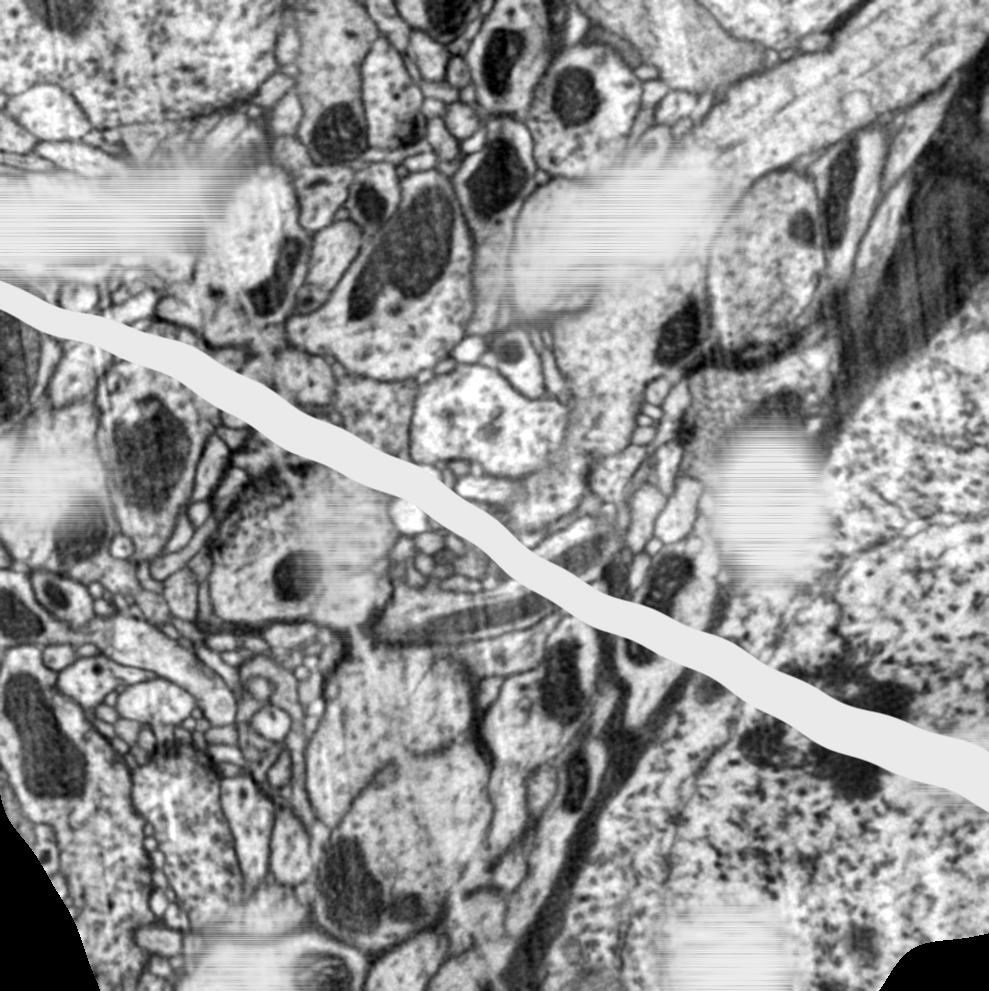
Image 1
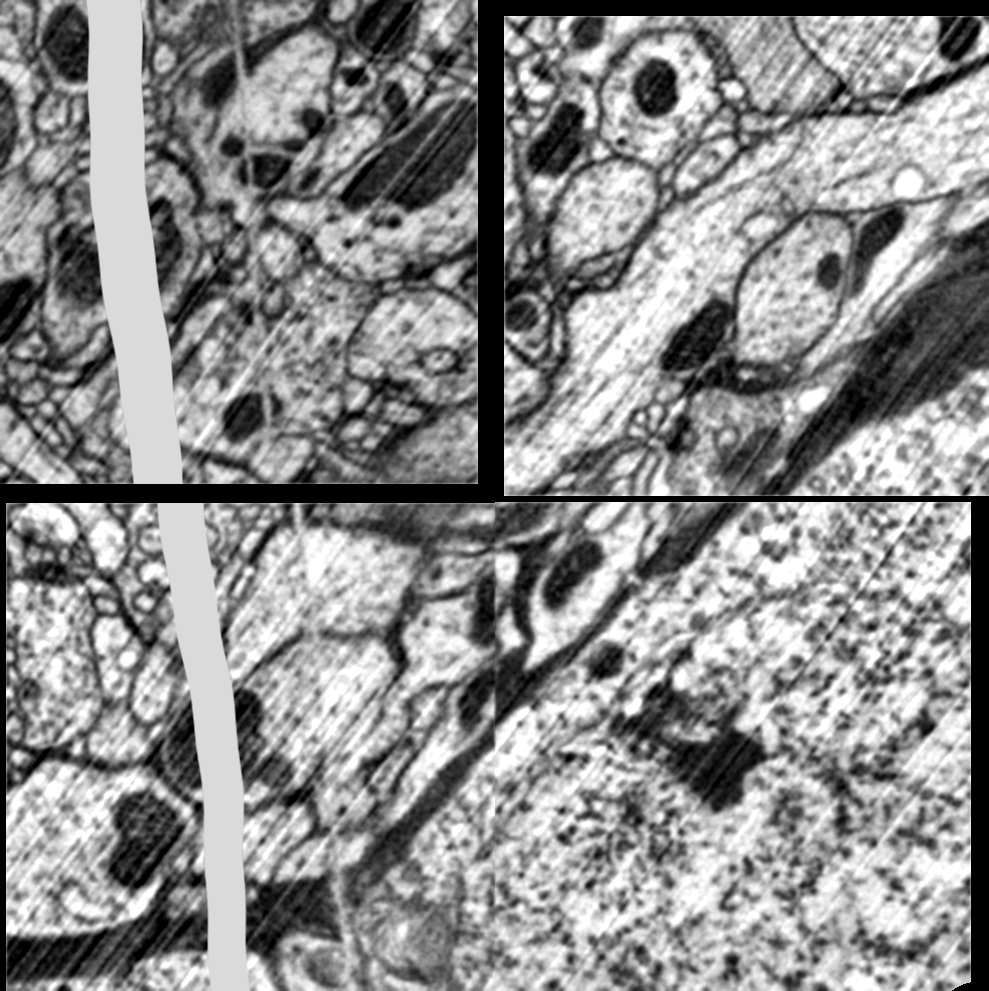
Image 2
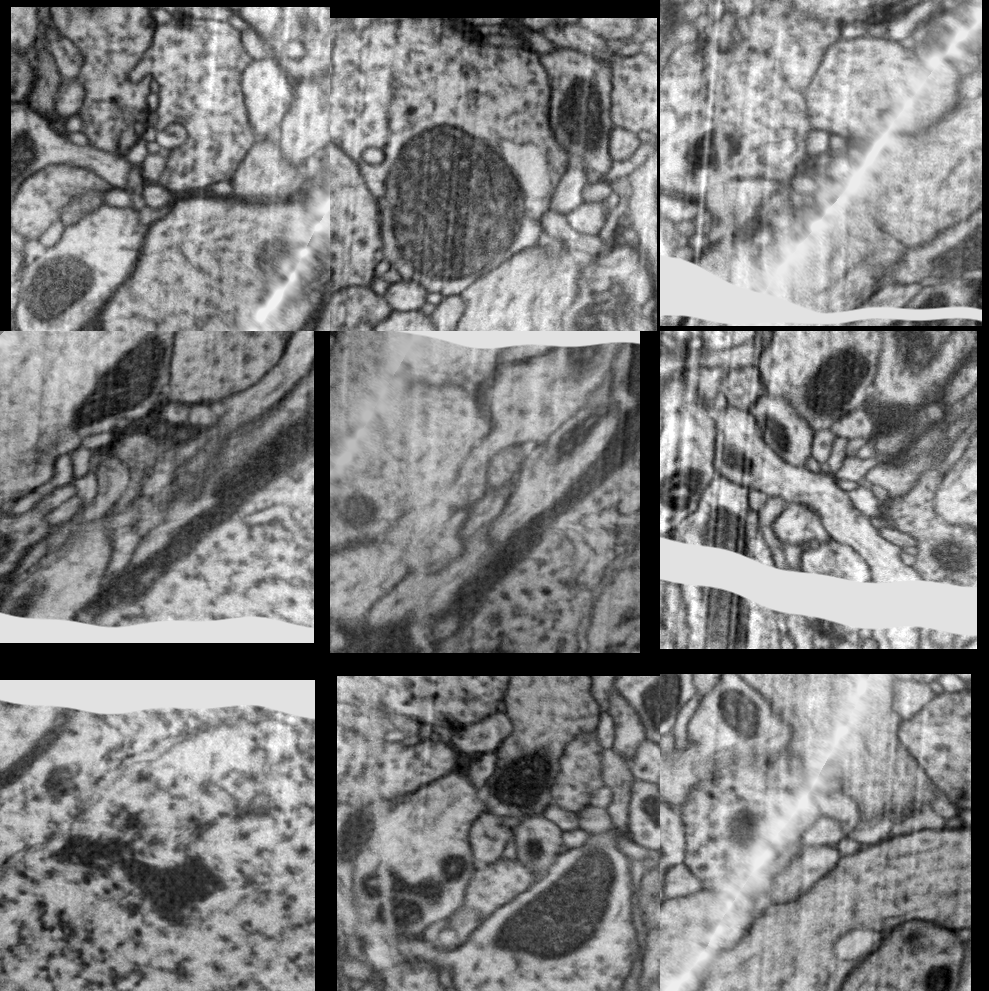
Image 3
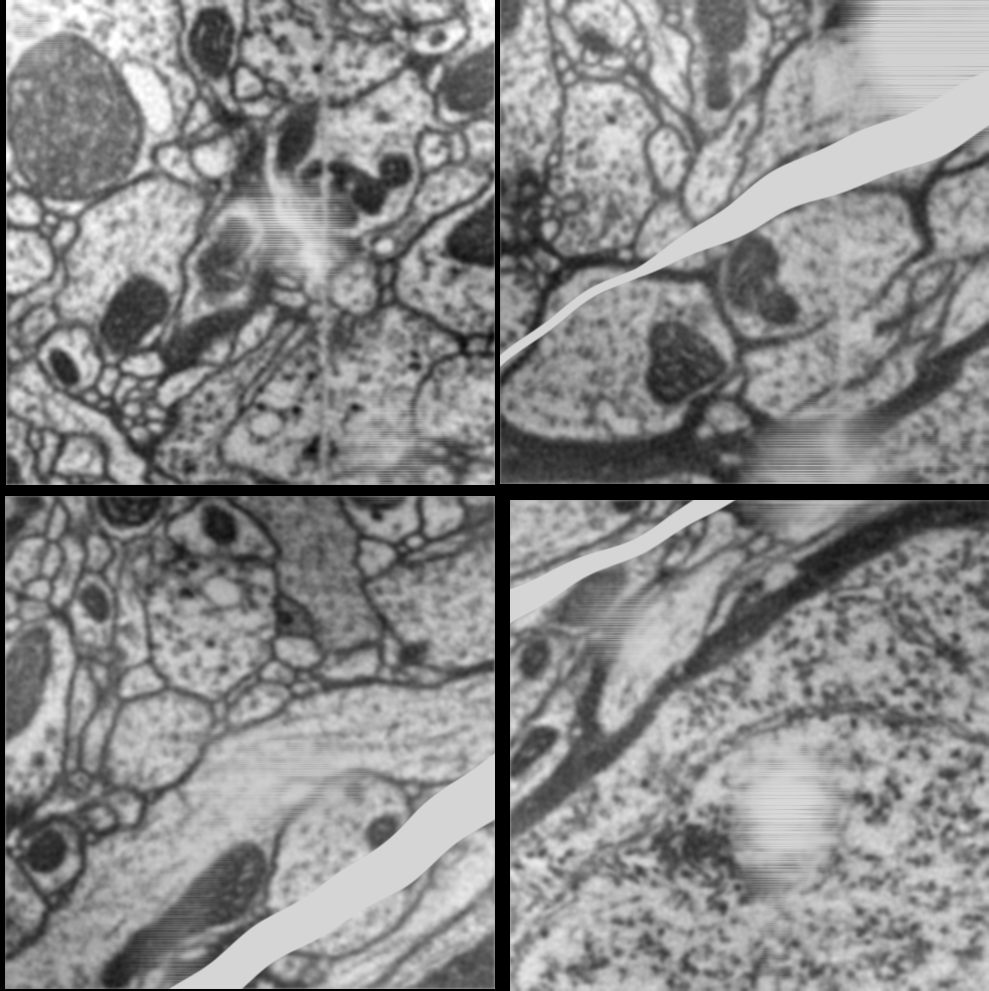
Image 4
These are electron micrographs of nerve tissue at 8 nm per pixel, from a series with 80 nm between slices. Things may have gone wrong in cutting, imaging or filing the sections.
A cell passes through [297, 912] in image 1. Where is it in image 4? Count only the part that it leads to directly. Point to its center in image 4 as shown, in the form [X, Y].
[665, 233]

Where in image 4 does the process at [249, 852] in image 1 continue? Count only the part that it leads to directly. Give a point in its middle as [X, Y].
[669, 161]

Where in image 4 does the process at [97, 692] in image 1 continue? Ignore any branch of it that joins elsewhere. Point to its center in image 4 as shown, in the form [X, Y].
[80, 456]

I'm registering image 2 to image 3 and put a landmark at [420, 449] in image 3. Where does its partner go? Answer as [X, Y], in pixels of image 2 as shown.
[334, 694]

